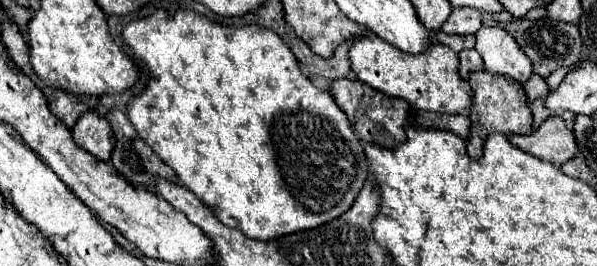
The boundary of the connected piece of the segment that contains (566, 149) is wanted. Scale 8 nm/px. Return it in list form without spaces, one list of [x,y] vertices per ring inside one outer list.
[[[549,117],[537,131],[529,135],[509,135],[507,139],[515,147],[553,165],[563,165],[577,155],[573,129],[569,129],[561,117]]]

